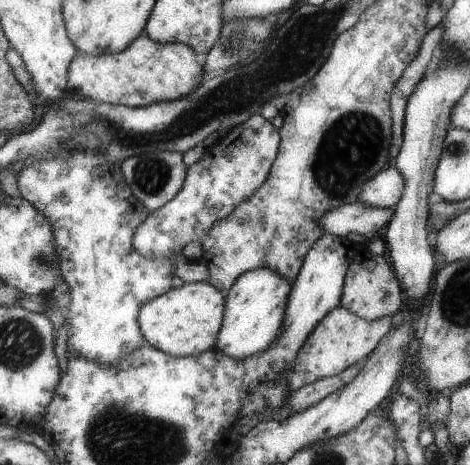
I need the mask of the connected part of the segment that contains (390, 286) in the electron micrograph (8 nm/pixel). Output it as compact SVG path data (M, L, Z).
M364 247L357 248L352 256L340 306L348 308L357 316L370 321L399 314L403 304L405 304L403 302L403 289L388 256L386 254L369 254Z

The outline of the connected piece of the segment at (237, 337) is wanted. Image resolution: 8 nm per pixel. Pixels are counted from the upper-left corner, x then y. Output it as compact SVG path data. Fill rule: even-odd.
M258 268L241 275L227 292L225 320L216 347L239 360L268 351L280 339L291 294L292 284L271 269Z

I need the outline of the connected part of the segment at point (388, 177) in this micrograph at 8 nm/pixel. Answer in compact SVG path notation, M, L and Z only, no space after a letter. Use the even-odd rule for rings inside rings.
M392 163L363 185L359 198L372 207L395 207L404 195L404 176Z

